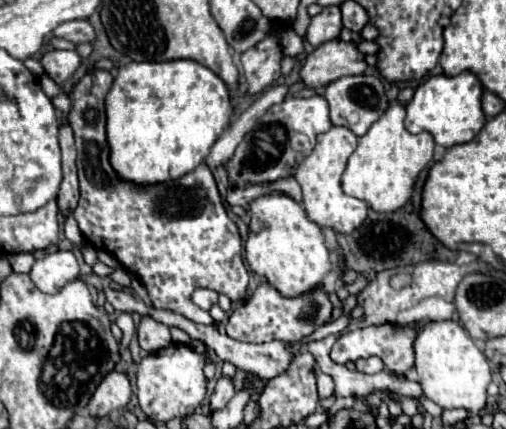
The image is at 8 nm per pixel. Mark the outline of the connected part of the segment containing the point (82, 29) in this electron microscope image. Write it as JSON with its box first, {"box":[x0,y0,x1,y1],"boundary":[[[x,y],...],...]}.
{"box":[51,20,95,44],"boundary":[[[71,20],[71,22],[59,24],[51,34],[57,36],[57,38],[65,38],[73,44],[91,42],[95,38],[95,30],[87,20]]]}

